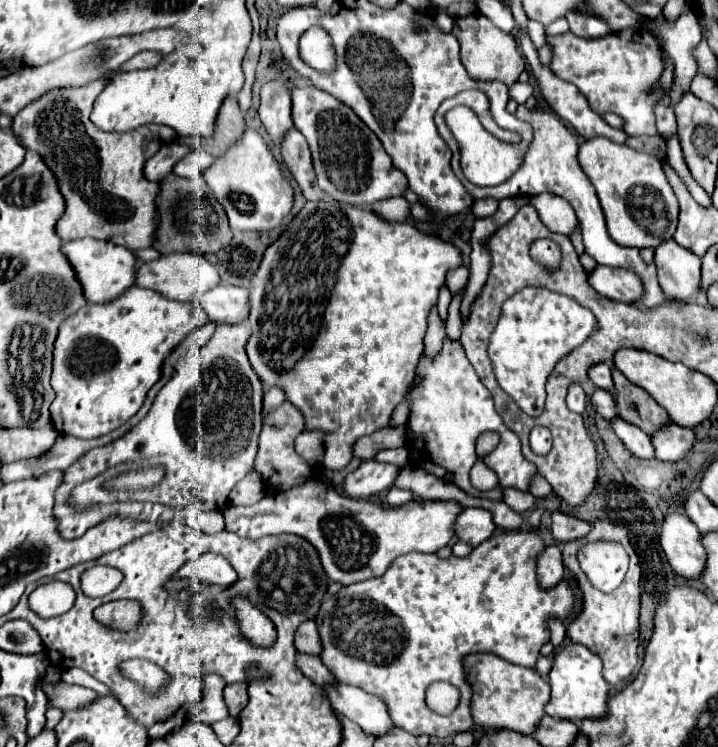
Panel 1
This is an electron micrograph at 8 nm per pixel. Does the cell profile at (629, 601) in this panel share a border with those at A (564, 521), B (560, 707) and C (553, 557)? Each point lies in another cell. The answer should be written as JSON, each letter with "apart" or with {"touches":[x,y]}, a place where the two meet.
{"A":{"touches":[578,538]},"B":{"touches":[599,657]},"C":{"touches":[562,559]}}

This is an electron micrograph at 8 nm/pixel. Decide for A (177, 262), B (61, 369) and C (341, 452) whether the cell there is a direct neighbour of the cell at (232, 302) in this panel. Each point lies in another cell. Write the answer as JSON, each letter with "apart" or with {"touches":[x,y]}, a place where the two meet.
{"A":{"touches":[205,292]},"B":{"touches":[200,306]},"C":{"touches":[249,306]}}

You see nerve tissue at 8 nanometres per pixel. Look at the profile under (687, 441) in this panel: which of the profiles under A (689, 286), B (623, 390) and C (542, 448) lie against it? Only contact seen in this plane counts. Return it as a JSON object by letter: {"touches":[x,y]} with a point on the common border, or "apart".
{"A":"apart","B":{"touches":[661,428]},"C":"apart"}

